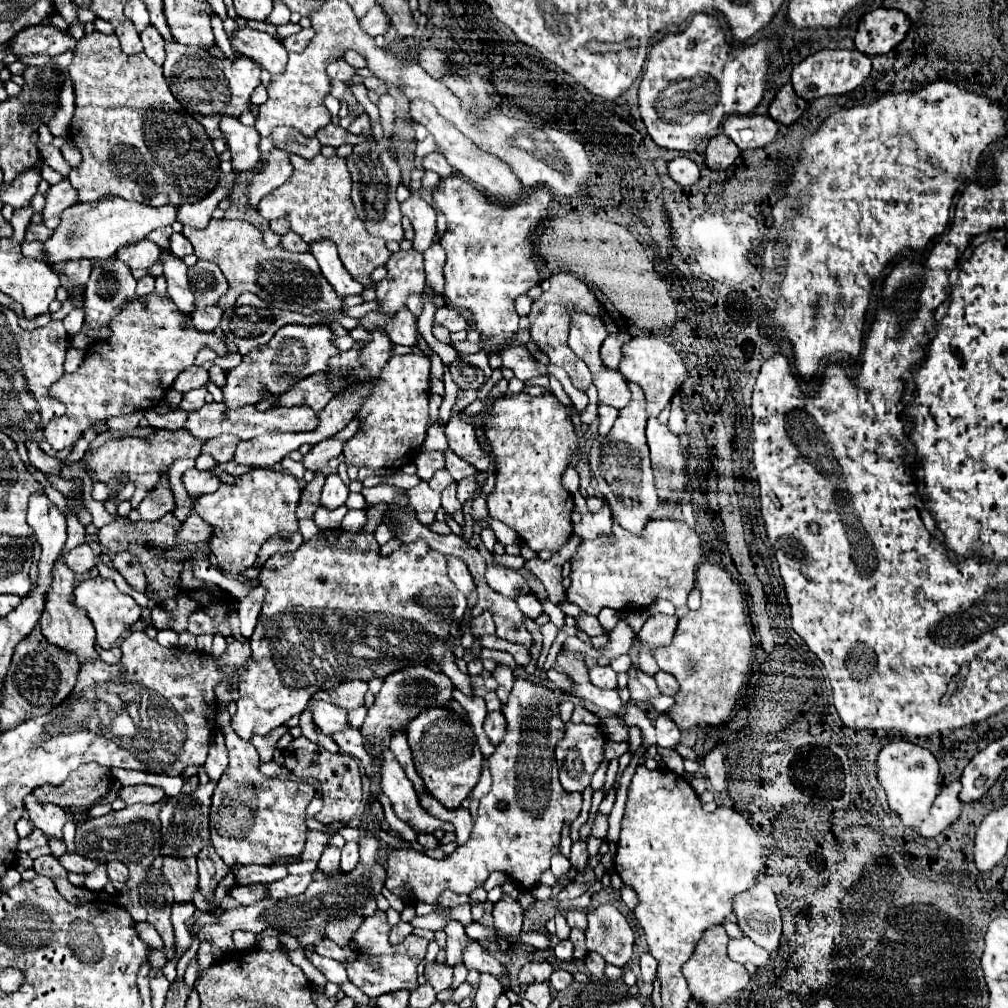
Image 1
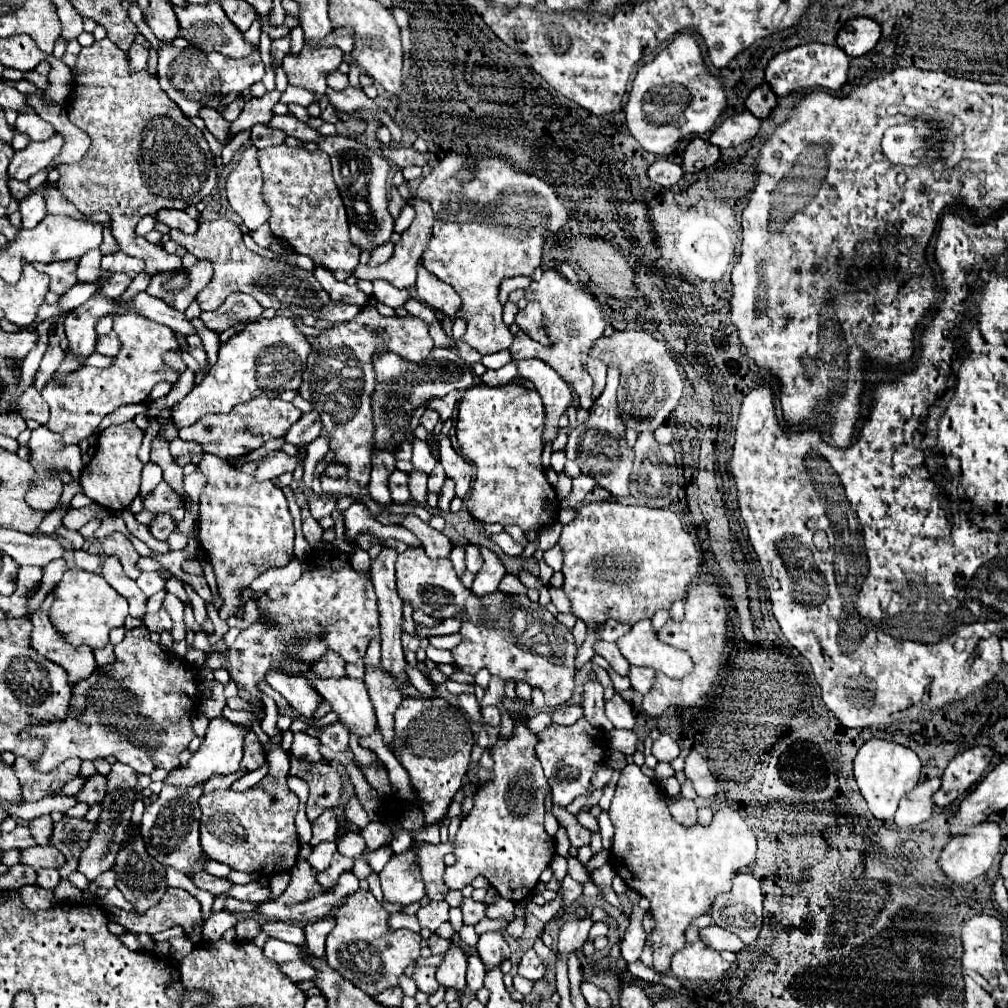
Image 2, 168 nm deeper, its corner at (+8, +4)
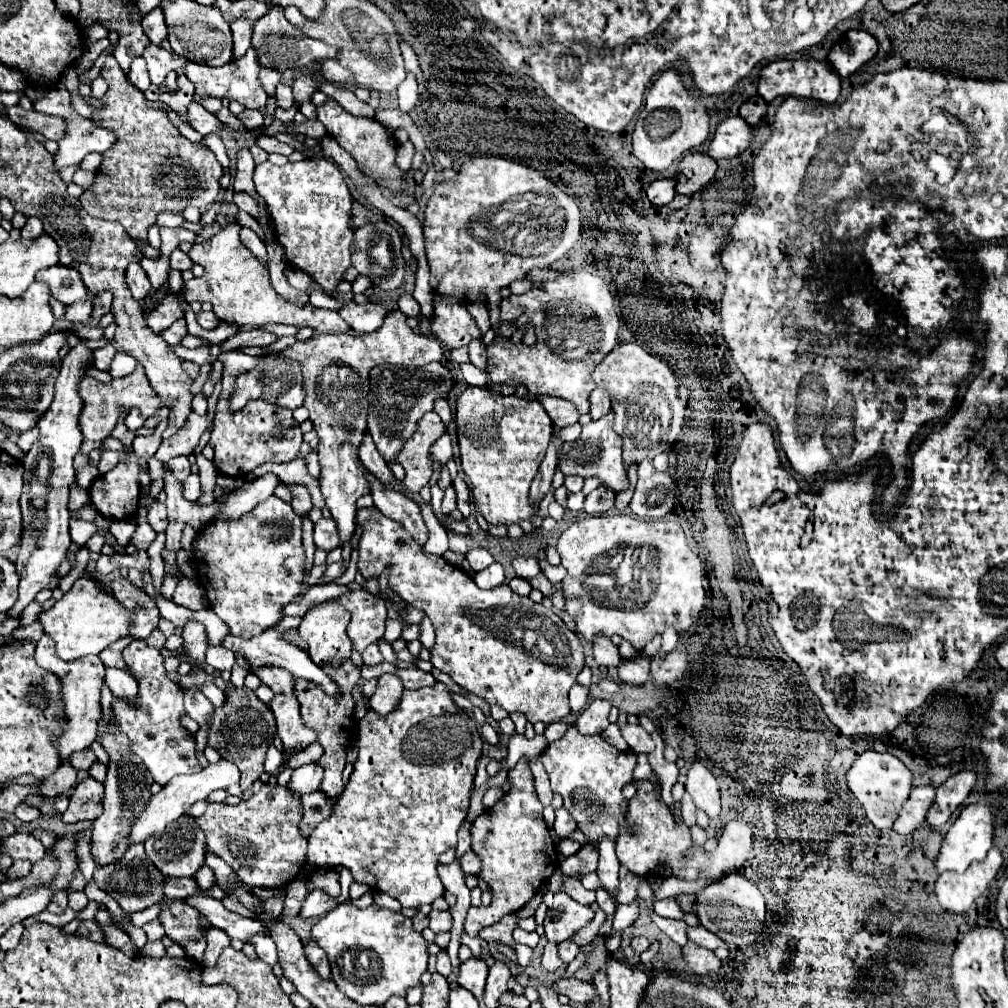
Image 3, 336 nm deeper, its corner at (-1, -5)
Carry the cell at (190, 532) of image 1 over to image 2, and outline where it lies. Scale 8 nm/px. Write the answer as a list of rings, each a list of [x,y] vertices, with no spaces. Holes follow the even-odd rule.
[[[161,513],[159,517],[155,517],[155,521],[149,527],[151,527],[151,535],[155,539],[167,541],[167,537],[177,529],[177,523],[171,519],[169,513]]]

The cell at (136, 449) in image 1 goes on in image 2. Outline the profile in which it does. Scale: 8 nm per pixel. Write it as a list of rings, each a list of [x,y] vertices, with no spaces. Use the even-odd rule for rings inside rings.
[[[125,421],[121,425],[107,427],[95,447],[95,455],[85,465],[81,473],[81,487],[87,497],[91,497],[101,507],[107,507],[111,511],[123,511],[131,505],[131,501],[139,493],[139,481],[141,481],[141,469],[143,463],[137,457],[137,451],[141,447],[143,431],[135,425],[135,421]]]

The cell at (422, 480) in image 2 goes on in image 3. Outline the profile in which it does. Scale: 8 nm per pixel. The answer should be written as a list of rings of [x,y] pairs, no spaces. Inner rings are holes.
[[[428,412],[418,420],[418,430],[406,440],[404,448],[396,456],[398,464],[406,470],[402,484],[410,492],[418,492],[432,478],[432,462],[430,462],[430,446],[446,432],[440,416],[436,412]]]

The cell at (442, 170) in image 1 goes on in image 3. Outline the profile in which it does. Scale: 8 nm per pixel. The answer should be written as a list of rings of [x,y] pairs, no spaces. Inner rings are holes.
[[[258,136],[258,138],[256,138],[256,144],[258,144],[262,150],[266,150],[268,154],[276,152],[276,154],[290,156],[290,154],[294,152],[294,150],[292,150],[288,144],[282,144],[282,142],[278,142],[274,136]]]

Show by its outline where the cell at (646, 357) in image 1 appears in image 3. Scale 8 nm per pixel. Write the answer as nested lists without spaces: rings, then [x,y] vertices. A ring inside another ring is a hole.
[[[618,344],[594,370],[594,382],[604,388],[612,402],[614,432],[622,438],[622,460],[626,470],[644,458],[670,452],[684,424],[684,414],[676,412],[680,386],[668,364],[648,354],[638,344]]]

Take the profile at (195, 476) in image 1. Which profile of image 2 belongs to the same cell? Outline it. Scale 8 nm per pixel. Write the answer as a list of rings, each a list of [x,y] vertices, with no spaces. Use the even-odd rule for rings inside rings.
[[[161,481],[155,487],[155,491],[149,497],[145,497],[143,505],[147,511],[153,513],[169,513],[175,507],[185,507],[185,495],[175,491],[167,481]]]

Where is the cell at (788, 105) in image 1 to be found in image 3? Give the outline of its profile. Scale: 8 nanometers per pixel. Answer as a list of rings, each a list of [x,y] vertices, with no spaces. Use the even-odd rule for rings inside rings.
[[[752,96],[750,100],[746,100],[746,102],[740,106],[740,116],[742,116],[750,126],[760,124],[760,120],[764,118],[764,114],[766,114],[766,102],[764,102],[760,96]]]

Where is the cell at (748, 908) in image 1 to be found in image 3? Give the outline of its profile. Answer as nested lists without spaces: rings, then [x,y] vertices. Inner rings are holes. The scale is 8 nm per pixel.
[[[730,872],[720,880],[710,882],[696,896],[696,916],[700,924],[722,938],[728,946],[748,946],[756,940],[760,930],[764,928],[764,896],[748,878],[740,872]]]

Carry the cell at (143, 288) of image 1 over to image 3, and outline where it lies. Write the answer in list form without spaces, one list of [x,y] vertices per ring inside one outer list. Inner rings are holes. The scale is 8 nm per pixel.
[[[96,294],[92,302],[92,318],[100,318],[110,312],[110,294]]]

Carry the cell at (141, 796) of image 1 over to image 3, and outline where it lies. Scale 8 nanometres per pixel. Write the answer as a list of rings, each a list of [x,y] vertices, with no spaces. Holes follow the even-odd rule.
[[[86,778],[76,784],[68,810],[62,814],[62,822],[80,822],[80,820],[96,820],[102,814],[102,784],[94,778]]]

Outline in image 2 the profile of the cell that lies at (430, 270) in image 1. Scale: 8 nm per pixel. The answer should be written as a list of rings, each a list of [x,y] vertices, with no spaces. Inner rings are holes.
[[[423,261],[417,263],[417,289],[415,289],[415,293],[423,303],[431,305],[433,309],[443,311],[449,317],[453,317],[455,311],[461,307],[461,299],[457,297],[457,293],[449,285],[445,285],[437,277],[433,277],[423,267]]]

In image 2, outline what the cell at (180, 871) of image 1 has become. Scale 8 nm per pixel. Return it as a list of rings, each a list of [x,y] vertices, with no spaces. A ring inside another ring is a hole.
[[[169,887],[167,893],[165,893],[165,897],[161,899],[161,903],[153,905],[149,911],[145,911],[145,913],[141,913],[141,915],[123,911],[123,909],[119,909],[119,907],[109,907],[107,913],[109,913],[109,919],[111,919],[111,921],[123,925],[127,931],[131,931],[131,933],[135,933],[135,935],[137,935],[137,933],[155,935],[155,933],[161,933],[161,931],[173,927],[173,925],[181,925],[181,927],[185,929],[187,937],[189,937],[193,943],[197,943],[197,941],[201,939],[201,925],[203,925],[203,921],[201,921],[201,905],[199,905],[199,901],[197,901],[193,895],[189,895],[185,889],[179,889],[179,887]]]

